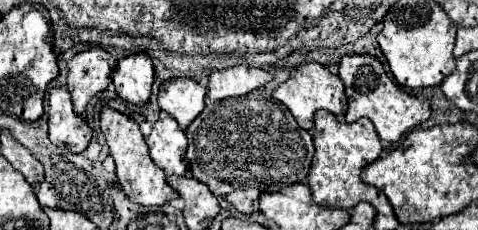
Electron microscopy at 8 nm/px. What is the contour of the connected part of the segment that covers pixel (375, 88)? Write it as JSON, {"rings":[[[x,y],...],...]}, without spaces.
{"rings":[[[359,54],[359,56],[341,58],[339,76],[345,84],[345,96],[349,104],[345,120],[355,122],[363,116],[369,118],[375,124],[379,138],[385,142],[397,142],[403,136],[403,132],[419,126],[431,116],[431,104],[417,100],[415,96],[407,94],[401,86],[397,86],[385,72],[383,64],[373,56]]]}

